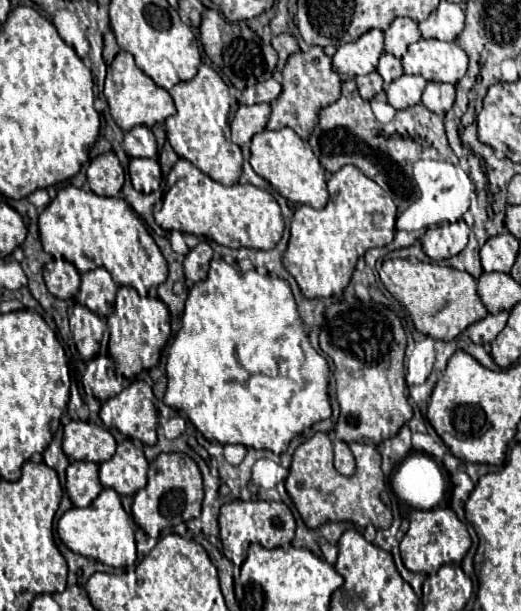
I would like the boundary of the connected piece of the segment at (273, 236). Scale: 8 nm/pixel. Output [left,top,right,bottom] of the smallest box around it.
[155,160,283,248]

